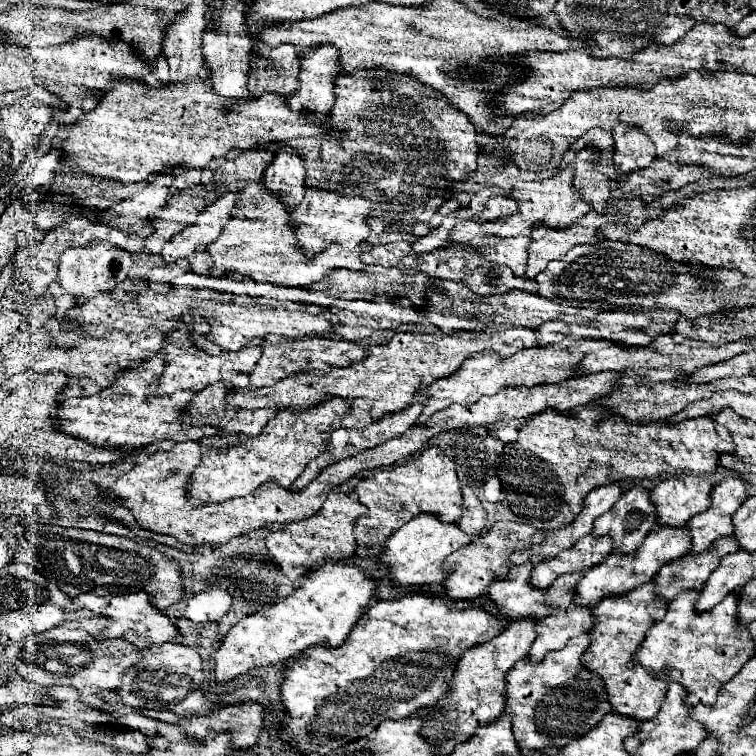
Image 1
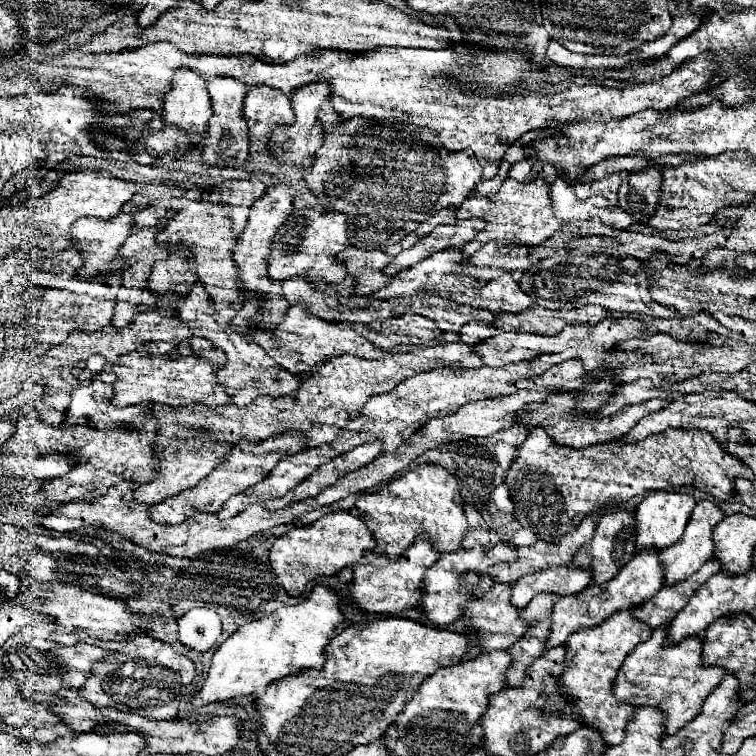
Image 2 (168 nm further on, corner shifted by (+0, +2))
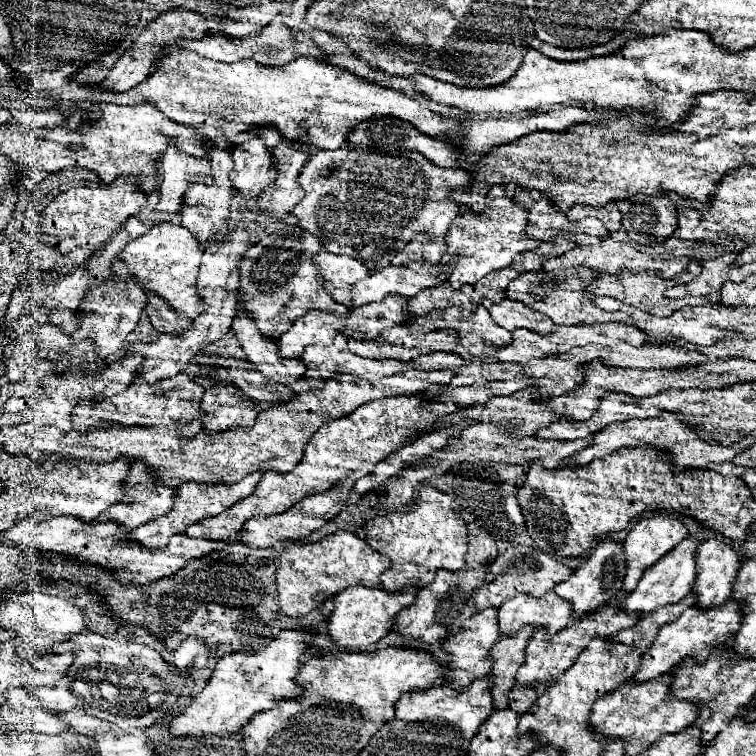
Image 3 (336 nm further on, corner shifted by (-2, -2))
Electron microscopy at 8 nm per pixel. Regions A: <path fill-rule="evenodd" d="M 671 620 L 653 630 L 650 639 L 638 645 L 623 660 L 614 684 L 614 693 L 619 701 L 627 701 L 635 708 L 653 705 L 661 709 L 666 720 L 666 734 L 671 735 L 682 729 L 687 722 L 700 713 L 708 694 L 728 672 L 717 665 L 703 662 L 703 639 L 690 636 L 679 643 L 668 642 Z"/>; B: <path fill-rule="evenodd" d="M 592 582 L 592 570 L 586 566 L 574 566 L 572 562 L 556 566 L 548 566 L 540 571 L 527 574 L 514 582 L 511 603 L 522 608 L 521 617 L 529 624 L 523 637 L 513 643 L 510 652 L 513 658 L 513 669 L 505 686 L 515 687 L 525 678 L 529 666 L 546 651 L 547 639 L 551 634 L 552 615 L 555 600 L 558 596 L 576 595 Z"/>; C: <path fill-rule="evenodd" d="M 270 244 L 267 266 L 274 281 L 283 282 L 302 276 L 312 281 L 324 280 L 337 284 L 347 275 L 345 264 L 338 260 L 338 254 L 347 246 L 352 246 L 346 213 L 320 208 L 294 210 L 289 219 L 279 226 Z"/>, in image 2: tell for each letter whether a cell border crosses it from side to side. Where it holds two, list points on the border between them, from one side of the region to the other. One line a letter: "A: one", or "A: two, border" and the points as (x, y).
A: one
B: two, border (557, 596), (550, 591), (539, 592), (522, 608)
C: one

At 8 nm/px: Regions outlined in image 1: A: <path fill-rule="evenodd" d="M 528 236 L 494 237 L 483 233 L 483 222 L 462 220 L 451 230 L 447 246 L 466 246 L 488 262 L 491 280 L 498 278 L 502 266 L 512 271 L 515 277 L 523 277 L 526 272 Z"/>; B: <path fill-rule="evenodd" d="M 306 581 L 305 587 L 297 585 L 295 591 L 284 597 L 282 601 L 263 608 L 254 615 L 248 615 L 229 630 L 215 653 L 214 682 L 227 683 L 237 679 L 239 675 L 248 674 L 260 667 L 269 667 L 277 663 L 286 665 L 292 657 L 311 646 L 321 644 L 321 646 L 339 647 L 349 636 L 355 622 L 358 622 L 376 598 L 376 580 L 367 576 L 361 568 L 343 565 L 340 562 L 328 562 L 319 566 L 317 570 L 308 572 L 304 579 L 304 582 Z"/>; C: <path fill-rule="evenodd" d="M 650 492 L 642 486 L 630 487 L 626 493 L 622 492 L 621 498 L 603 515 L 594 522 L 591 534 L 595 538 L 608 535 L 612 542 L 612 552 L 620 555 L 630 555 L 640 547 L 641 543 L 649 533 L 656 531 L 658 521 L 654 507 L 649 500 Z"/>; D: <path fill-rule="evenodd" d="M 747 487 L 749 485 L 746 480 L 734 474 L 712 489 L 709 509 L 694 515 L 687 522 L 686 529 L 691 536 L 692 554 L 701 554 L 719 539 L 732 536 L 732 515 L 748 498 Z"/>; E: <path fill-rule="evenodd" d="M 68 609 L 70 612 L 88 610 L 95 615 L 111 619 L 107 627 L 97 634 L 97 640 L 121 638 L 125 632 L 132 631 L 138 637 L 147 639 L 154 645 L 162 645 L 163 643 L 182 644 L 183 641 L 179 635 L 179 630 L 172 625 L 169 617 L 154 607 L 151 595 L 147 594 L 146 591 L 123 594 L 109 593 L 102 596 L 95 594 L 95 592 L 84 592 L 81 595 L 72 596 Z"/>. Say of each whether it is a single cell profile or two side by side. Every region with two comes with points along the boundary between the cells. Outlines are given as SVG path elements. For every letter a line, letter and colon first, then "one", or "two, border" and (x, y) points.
A: one
B: one
C: one
D: one
E: one

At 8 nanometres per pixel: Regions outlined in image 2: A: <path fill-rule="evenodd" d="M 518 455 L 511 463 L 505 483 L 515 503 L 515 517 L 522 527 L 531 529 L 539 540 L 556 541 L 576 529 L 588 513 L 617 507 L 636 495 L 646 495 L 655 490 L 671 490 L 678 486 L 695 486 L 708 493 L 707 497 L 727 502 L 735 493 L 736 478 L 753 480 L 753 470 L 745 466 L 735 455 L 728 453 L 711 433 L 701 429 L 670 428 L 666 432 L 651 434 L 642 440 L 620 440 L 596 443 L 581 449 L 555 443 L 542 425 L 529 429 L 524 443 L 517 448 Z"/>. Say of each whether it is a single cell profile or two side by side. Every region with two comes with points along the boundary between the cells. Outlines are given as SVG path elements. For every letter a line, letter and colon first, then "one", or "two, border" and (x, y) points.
A: one

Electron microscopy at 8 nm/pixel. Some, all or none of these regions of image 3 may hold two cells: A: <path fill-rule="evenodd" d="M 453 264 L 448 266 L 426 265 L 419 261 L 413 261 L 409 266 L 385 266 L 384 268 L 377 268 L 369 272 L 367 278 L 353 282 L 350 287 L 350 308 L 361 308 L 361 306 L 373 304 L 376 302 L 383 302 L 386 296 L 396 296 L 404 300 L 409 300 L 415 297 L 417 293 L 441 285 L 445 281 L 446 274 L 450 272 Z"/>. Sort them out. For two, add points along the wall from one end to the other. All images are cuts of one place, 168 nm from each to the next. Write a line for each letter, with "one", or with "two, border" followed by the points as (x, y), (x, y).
A: one

